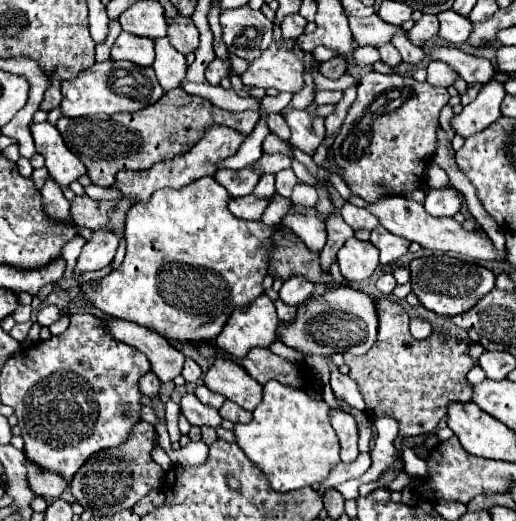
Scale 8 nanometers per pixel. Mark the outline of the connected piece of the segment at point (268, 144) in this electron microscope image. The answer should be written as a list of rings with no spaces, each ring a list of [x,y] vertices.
[[[267,134],[267,138],[263,140],[263,152],[283,152],[283,154],[289,154],[289,156],[293,156],[293,152],[287,148],[287,144],[281,140],[281,138],[277,138],[275,134]]]

